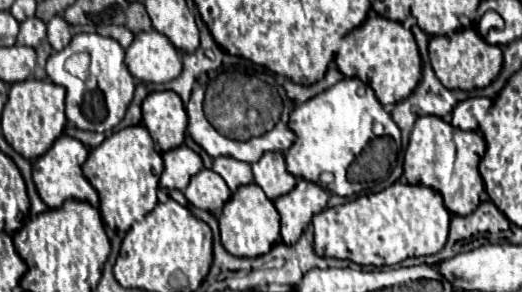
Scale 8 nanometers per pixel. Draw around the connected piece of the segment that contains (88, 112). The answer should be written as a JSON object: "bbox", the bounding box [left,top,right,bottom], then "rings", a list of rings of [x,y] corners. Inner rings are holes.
{"bbox":[47,33,135,133],"rings":[[[79,33],[73,35],[71,43],[63,51],[55,51],[49,61],[47,61],[47,75],[55,85],[61,85],[67,89],[65,97],[65,115],[69,121],[73,121],[79,129],[85,131],[97,131],[105,133],[111,131],[119,121],[125,117],[125,111],[133,99],[135,91],[135,81],[131,73],[127,71],[123,63],[125,51],[117,41],[111,41],[111,37],[101,37],[97,33]],[[73,53],[89,53],[91,55],[91,65],[89,65],[89,79],[83,81],[79,77],[73,77],[65,69],[67,57]]]}

